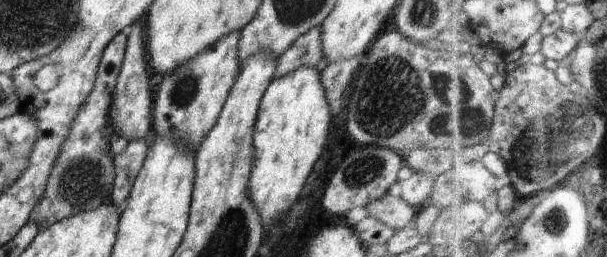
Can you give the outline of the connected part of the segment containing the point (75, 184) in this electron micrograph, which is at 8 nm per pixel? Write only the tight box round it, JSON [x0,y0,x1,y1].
[29,28,130,232]

